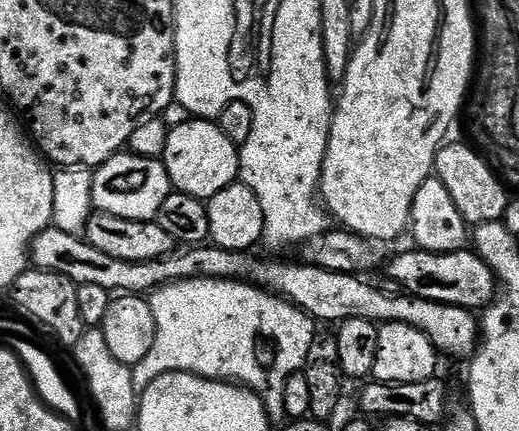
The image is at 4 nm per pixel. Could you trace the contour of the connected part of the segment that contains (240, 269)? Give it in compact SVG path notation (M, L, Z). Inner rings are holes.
M57 226L46 227L31 242L30 262L38 270L61 273L76 285L101 285L101 289L112 293L146 296L166 283L176 283L182 279L237 279L240 283L252 283L263 291L279 296L300 307L306 315L316 321L338 325L347 319L364 319L376 325L404 323L421 329L433 341L436 351L455 359L470 360L474 356L481 338L481 323L466 307L454 307L444 303L434 303L416 295L401 294L385 297L374 282L366 283L366 278L349 273L333 273L329 269L312 267L302 261L282 263L279 259L262 259L251 251L226 251L214 245L187 245L176 249L170 255L157 261L117 261L93 249L86 238L65 233Z

